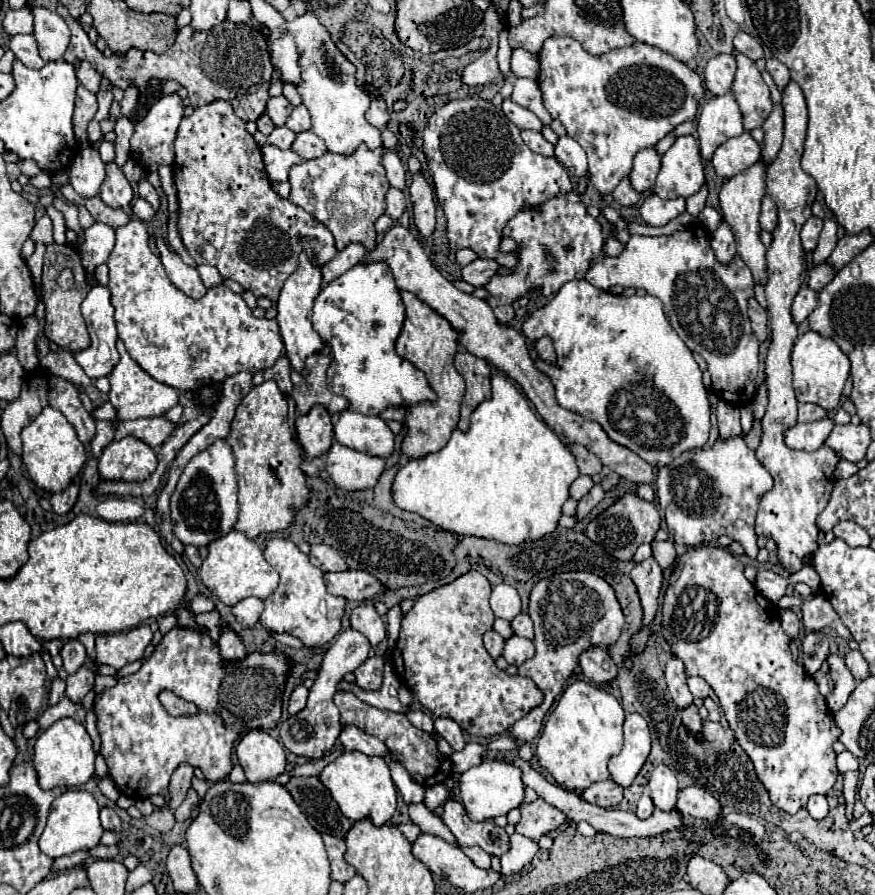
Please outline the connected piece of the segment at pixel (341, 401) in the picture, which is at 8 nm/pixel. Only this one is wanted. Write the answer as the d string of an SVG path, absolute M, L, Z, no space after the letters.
M314 354L306 360L306 374L304 374L304 388L296 388L292 398L302 414L306 414L314 404L326 406L330 414L340 414L348 408L348 400L340 394L334 394L326 382L326 370L330 366L330 356Z

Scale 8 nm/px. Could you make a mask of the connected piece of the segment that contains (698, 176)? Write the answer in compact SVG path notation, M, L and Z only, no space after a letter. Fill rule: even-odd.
M680 136L662 156L662 168L654 184L654 194L662 200L688 198L704 186L704 166L698 142L692 136Z

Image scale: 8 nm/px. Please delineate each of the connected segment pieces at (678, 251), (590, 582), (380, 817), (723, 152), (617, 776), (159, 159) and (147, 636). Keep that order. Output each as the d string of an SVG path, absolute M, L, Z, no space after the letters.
M702 226L658 238L630 236L622 254L594 262L586 280L600 290L620 284L624 288L644 288L650 296L660 298L676 334L706 360L716 396L734 406L748 404L754 398L760 346L746 314L748 300L754 296L754 278L740 256L734 256L728 264L718 262L710 246L710 234Z
M562 572L540 580L530 594L528 616L534 622L532 642L536 646L536 654L520 666L520 674L530 676L536 682L544 692L544 702L514 724L510 734L522 742L532 742L538 736L546 710L550 710L556 696L562 694L566 682L578 668L578 656L592 646L612 646L624 626L624 616L614 590L606 580L590 572Z
M346 752L332 760L318 778L330 790L342 814L352 822L370 818L374 826L384 826L396 812L396 788L390 778L390 770L382 758L362 756L362 752Z
M744 132L738 138L726 140L724 146L720 146L714 152L712 164L720 178L732 178L746 170L748 166L752 166L760 158L760 152L762 150L754 142L754 138L748 132Z
M628 714L624 722L624 748L608 762L610 776L622 788L628 788L640 772L650 752L650 730L640 714Z
M178 94L162 96L156 104L152 104L148 114L134 126L134 136L130 140L132 144L130 158L146 172L156 172L160 164L174 164L174 138L182 116L184 116L184 106Z
M148 624L136 626L128 632L98 634L96 636L96 658L102 664L122 668L130 662L140 660L150 640L152 640L152 630Z

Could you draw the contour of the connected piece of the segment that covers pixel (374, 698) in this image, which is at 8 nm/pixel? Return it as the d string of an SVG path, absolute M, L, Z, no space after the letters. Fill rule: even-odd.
M386 654L386 668L384 668L384 684L380 690L376 692L366 692L362 688L358 688L354 682L340 682L340 688L342 690L352 690L362 702L370 704L370 706L376 706L380 710L392 710L392 712L408 712L408 706L400 704L398 700L398 688L400 688L400 682L394 674L394 668L390 664L390 656Z

